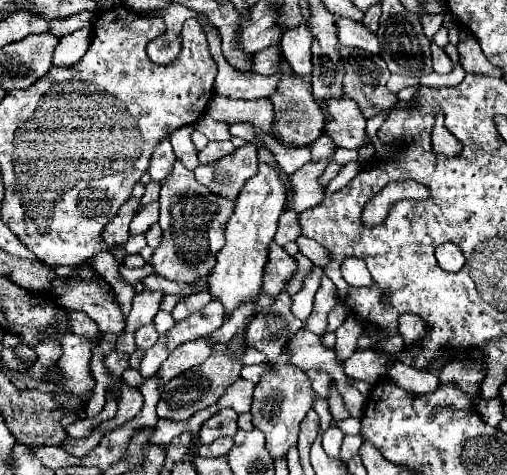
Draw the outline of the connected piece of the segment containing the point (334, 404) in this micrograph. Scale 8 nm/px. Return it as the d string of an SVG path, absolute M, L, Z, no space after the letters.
M331 382L331 386L329 386L329 398L327 398L327 402L329 402L329 410L331 410L331 414L333 414L335 420L343 420L343 418L349 416L349 412L345 412L345 406L343 406L341 394L337 392L335 382Z

